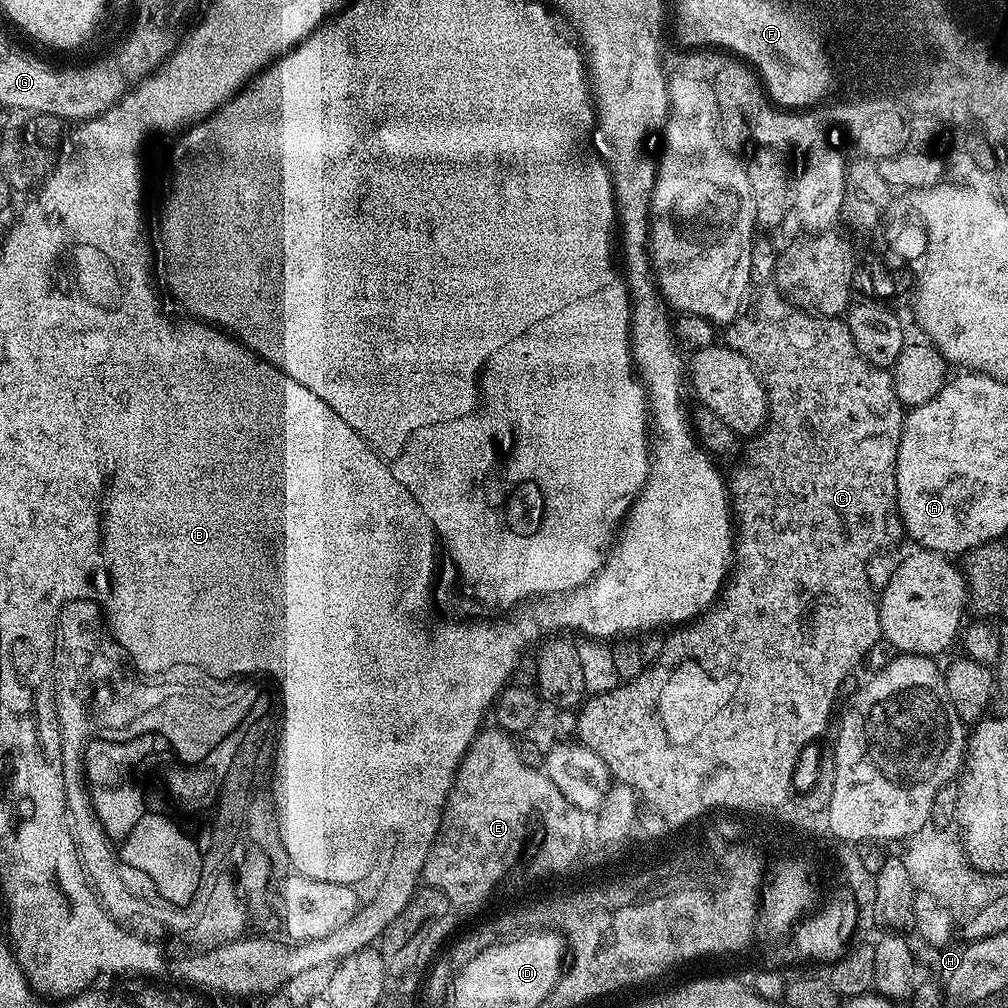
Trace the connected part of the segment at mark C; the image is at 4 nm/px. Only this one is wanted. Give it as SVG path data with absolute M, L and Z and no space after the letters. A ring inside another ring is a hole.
M757 239L752 245L752 283L756 292L756 301L749 303L747 307L741 311L740 315L727 325L726 332L728 332L728 339L726 344L729 348L738 351L752 364L755 372L760 377L761 386L768 396L768 418L766 427L751 441L752 452L748 452L744 456L744 461L737 466L732 472L732 477L727 477L726 483L728 485L728 494L730 497L730 511L734 517L734 567L730 572L730 579L727 581L726 587L721 591L717 601L706 612L701 612L695 620L691 621L687 626L677 627L668 636L668 641L660 648L660 653L656 656L656 661L649 663L647 668L634 677L632 680L625 680L620 682L616 688L611 689L606 693L598 693L600 700L592 701L585 709L584 718L581 720L581 732L584 735L584 740L592 746L594 754L598 754L598 758L602 758L602 762L608 768L609 773L619 783L625 784L627 788L633 788L637 797L641 801L644 800L661 816L665 825L674 825L676 822L686 820L689 816L694 816L700 812L701 809L708 808L709 805L714 804L733 804L733 805L769 805L776 804L777 801L784 800L785 793L792 788L792 779L794 778L795 762L798 756L802 753L807 744L815 744L821 738L820 735L829 731L829 725L832 715L828 712L828 708L833 702L832 695L836 691L836 685L847 681L849 675L860 663L864 660L864 655L875 646L876 643L881 643L882 637L880 634L880 606L878 603L878 596L874 589L870 586L870 582L866 578L866 566L868 560L874 553L880 551L882 548L895 545L899 536L902 536L902 525L900 523L900 511L896 505L896 459L898 458L898 446L900 445L900 435L902 434L902 426L904 425L904 417L906 415L905 405L901 404L898 394L894 390L894 382L892 381L892 373L887 368L876 368L870 362L857 359L855 352L852 350L852 341L848 338L848 332L844 328L840 328L839 324L831 324L828 321L810 320L807 316L798 316L795 312L791 312L784 304L777 300L778 291L770 290L770 284L774 280L773 273L775 273L775 262L778 259L777 253L772 253L772 244L768 240Z

